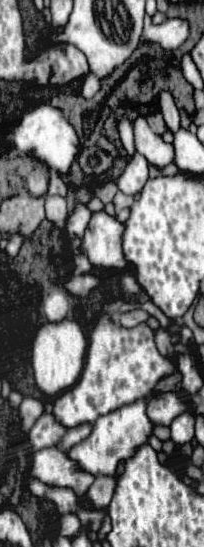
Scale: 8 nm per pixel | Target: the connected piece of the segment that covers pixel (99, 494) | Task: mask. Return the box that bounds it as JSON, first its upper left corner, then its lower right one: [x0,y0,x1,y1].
[86,478,116,510]

